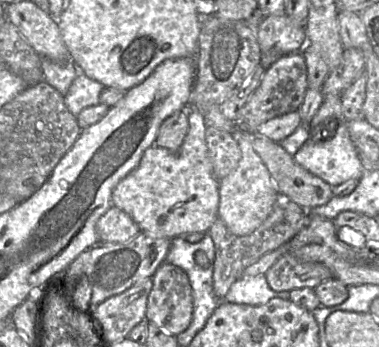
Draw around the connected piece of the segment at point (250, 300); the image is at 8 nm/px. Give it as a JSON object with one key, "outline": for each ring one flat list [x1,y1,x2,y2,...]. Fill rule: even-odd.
{"outline":[[265,274,242,277,229,288,224,300,235,304,251,306,266,304,272,298,288,300,290,291,276,292,267,282]]}

